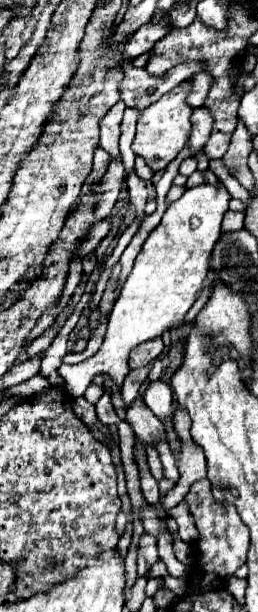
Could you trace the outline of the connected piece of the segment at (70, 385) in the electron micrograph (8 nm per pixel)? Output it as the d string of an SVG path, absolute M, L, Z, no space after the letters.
M200 184L188 188L180 200L172 202L158 224L158 228L148 236L142 246L136 264L130 276L124 282L120 298L114 304L110 314L108 332L102 348L88 360L80 364L62 364L60 376L66 382L68 394L74 398L84 396L92 378L98 374L106 374L114 380L118 388L122 388L124 378L128 376L128 354L142 342L160 338L166 330L178 328L184 322L186 312L196 302L200 290L204 288L204 280L208 276L208 258L216 240L222 234L222 218L228 212L230 194L224 184Z

